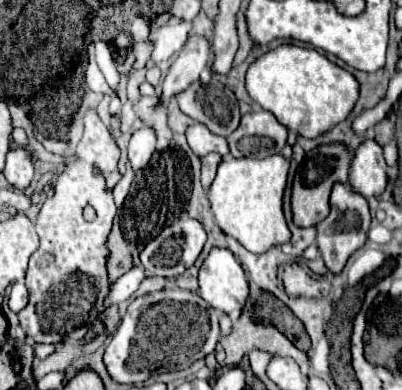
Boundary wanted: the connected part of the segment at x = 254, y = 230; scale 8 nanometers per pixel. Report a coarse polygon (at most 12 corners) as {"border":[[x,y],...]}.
{"border":[[223,157],[209,203],[247,251],[287,243],[289,161]]}

